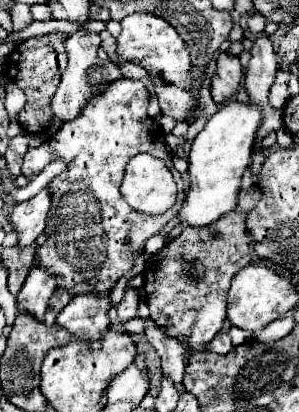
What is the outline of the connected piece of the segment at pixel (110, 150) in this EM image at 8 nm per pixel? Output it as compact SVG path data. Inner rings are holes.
M116 79L108 85L108 89L100 95L88 101L84 109L80 111L80 117L64 123L60 131L52 137L52 141L42 143L40 147L30 147L28 153L24 155L24 165L22 165L22 175L26 179L34 179L48 163L62 159L66 163L66 169L54 177L48 183L52 205L46 221L46 243L36 249L36 265L44 265L48 273L56 277L58 289L68 291L72 297L84 295L84 293L96 293L96 295L108 295L118 279L126 275L132 267L136 257L144 251L146 241L160 233L166 223L180 211L182 199L184 199L184 185L182 179L178 179L178 203L168 209L162 215L144 215L134 211L128 203L124 203L120 195L120 183L124 175L124 167L128 159L136 153L150 153L160 157L168 169L172 169L172 153L164 141L164 131L162 127L148 115L148 89L142 81L132 81L132 79Z

